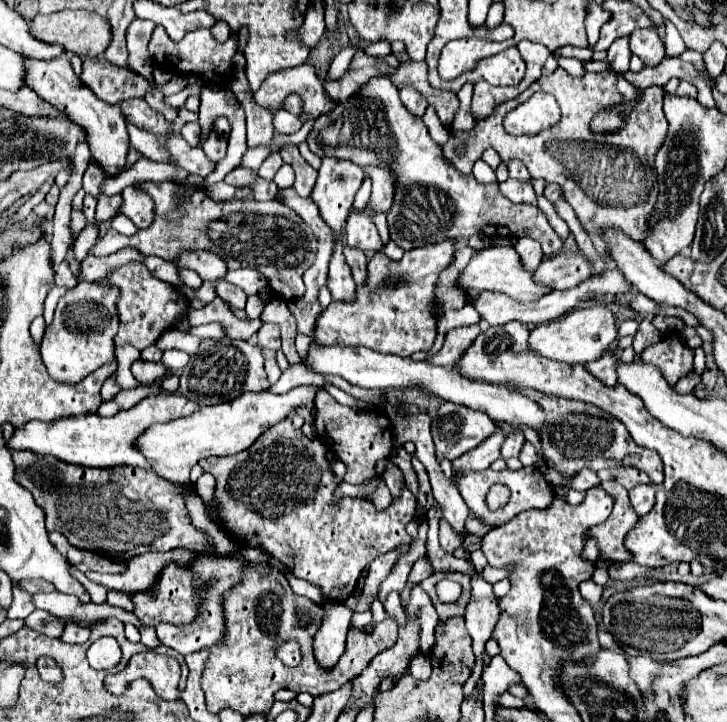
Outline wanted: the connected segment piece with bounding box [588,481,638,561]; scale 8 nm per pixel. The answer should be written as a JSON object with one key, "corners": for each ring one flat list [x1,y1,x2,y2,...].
{"corners":[[604,481,602,489,610,497,614,497,614,509,604,523,588,531,588,537,594,537,598,541,602,557,614,561,630,561,630,553,624,549,624,537,626,531,630,531,630,527,634,527,634,523,638,521,638,515,634,515,634,509,628,501,628,491,620,483]]}

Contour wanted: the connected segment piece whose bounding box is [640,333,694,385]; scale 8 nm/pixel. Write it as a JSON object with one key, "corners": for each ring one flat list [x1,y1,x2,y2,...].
{"corners":[[674,333,664,335,662,341,646,347,640,357,646,363,658,365,670,385,676,385,678,379,694,371,694,351]]}

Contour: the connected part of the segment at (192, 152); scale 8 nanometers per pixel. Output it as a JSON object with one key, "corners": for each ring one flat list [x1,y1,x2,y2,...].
{"corners":[[180,133,170,135,170,139,166,139,164,145,166,145,166,149,170,151,172,159,174,159,182,169,186,169,188,173,200,175,202,179,206,179,206,177,214,171,214,167,216,167,216,163,210,161,200,147,192,147,192,149,190,149,188,143,182,139]]}

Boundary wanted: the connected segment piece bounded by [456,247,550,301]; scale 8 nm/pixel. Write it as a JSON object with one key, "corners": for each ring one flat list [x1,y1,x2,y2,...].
{"corners":[[488,247,488,249,482,249,482,251,472,255,466,269,458,275,456,285,462,291,466,291,466,295,478,295,478,291,488,289,488,291,506,293,512,299,534,301,540,295,546,295,550,291,546,291,546,287,534,283,532,275,534,275,532,271,522,271,522,267,518,267,518,253,512,247]]}

